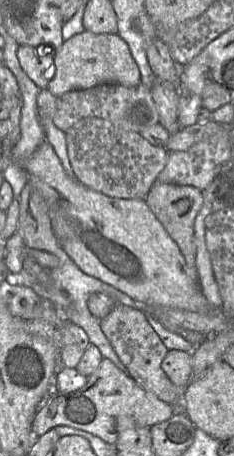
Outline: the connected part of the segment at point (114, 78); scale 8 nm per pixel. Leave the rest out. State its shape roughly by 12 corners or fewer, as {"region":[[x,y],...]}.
{"region":[[83,31],[54,51],[48,90],[134,87],[140,70],[117,34]]}

